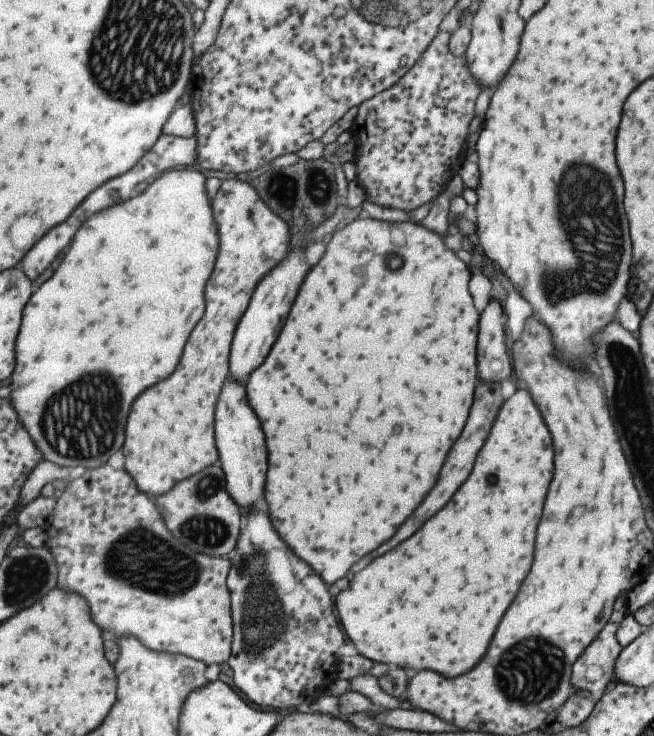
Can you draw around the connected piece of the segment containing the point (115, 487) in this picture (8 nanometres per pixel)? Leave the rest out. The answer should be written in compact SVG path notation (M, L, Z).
M101 466L101 468L85 470L82 476L72 479L65 485L63 492L55 501L55 508L48 518L45 529L48 534L46 540L46 548L53 556L56 566L57 588L61 590L69 590L79 594L81 598L85 598L87 606L89 606L89 614L93 618L93 624L99 626L99 630L103 632L111 632L113 636L121 638L121 636L133 636L137 638L145 648L161 653L182 654L203 664L221 664L227 662L230 655L230 642L232 637L232 620L230 617L230 598L227 590L226 578L230 569L230 560L226 557L203 556L197 554L193 550L189 550L187 546L183 546L181 542L177 542L177 538L173 538L169 534L169 530L165 528L159 512L155 510L153 502L149 502L149 498L141 492L137 492L133 480L129 478L127 472L123 470L113 470L111 466Z

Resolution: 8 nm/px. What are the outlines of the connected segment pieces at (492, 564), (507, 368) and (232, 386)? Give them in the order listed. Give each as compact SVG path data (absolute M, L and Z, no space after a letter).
M517 390L511 398L503 401L497 412L497 418L493 420L493 426L475 458L475 464L471 468L469 478L459 486L459 490L453 494L453 498L435 514L431 516L413 536L409 536L405 542L397 544L393 550L389 550L387 554L371 560L363 572L357 572L353 582L347 586L347 590L341 590L335 596L335 610L337 610L337 618L339 624L345 632L345 636L351 640L357 655L364 656L371 662L382 662L389 667L413 668L413 670L433 670L441 676L457 676L467 672L471 666L475 666L475 662L483 656L503 612L507 610L509 602L513 600L515 592L519 590L523 578L527 576L529 564L531 564L531 552L533 552L533 536L535 536L535 524L541 516L541 506L543 506L543 498L545 498L545 490L547 484L551 480L551 470L553 470L553 450L551 450L551 438L549 432L541 420L541 414L537 412L533 400L529 398L527 390Z
M495 295L491 296L491 300L493 302L489 302L479 316L477 372L481 382L497 384L511 376L511 362L503 342L503 312L499 302L495 302Z
M224 380L221 392L215 402L215 446L219 452L219 462L225 477L225 492L239 506L240 516L245 516L253 508L253 500L261 496L263 476L265 476L265 440L261 424L245 398L245 386L241 382Z

